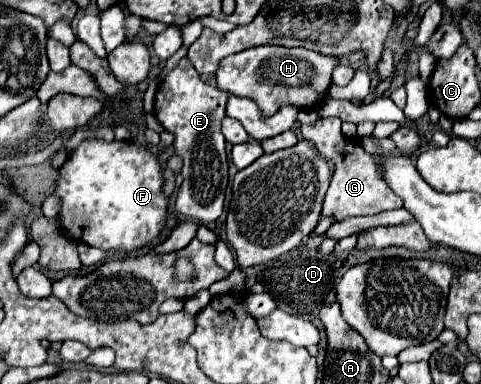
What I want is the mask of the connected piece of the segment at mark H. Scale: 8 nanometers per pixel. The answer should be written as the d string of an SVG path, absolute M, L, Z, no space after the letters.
M255 46L221 60L215 72L215 80L219 90L225 90L235 96L253 98L261 112L265 112L265 116L271 116L285 104L297 108L313 108L319 100L325 98L331 84L331 72L335 66L337 58L323 56L305 48Z

